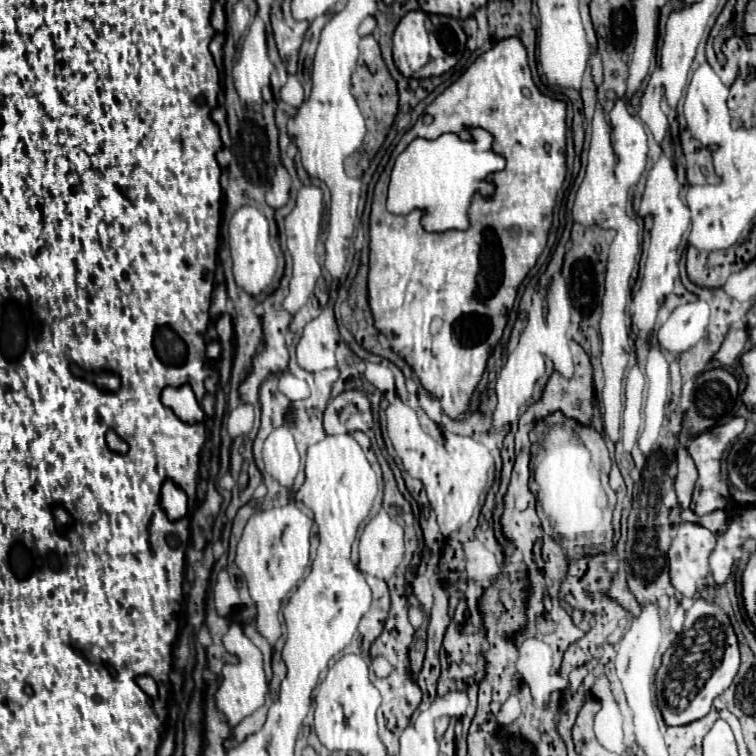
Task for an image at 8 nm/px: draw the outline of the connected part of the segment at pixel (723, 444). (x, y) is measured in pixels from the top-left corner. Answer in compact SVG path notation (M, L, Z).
M733 418L731 422L723 424L723 426L717 426L717 428L711 428L703 434L699 434L697 438L693 438L693 442L689 444L689 454L691 458L695 460L695 466L697 466L697 472L699 472L699 478L695 482L695 490L693 490L693 504L691 508L697 508L695 512L701 512L701 514L709 514L709 512L715 512L715 510L727 510L729 506L730 492L727 488L727 482L721 480L721 456L727 448L727 444L731 440L735 440L745 428L745 420L743 418Z

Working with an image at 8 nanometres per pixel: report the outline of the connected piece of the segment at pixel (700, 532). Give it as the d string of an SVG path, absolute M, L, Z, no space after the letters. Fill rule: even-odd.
M681 522L681 528L669 548L671 584L683 594L693 596L697 584L709 574L707 558L716 545L716 535L695 524Z

